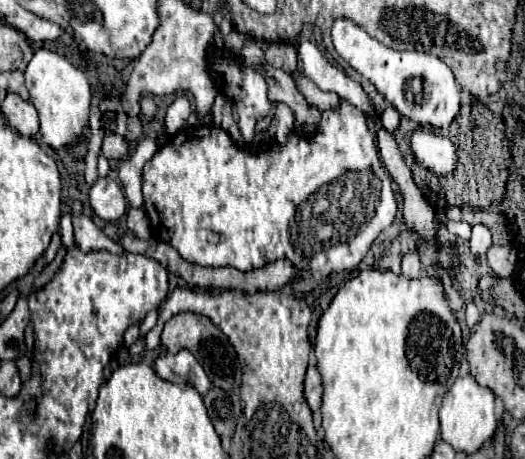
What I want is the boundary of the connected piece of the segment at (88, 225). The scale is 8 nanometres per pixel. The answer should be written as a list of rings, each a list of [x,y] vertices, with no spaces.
[[[71,211],[71,221],[73,221],[73,229],[75,229],[77,247],[83,253],[91,253],[91,251],[109,251],[109,253],[117,253],[117,255],[125,253],[119,243],[115,243],[113,239],[103,235],[103,231],[91,221],[91,217]]]

